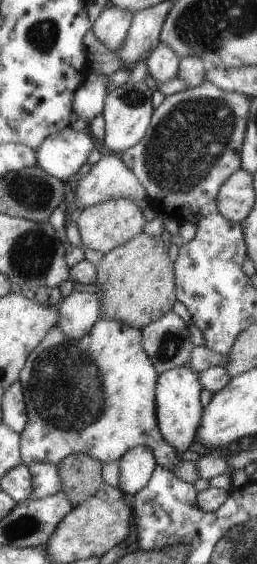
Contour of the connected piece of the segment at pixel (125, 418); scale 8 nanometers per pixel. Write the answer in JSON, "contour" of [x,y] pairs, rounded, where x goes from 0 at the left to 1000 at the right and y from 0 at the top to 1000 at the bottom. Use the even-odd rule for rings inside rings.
{"contour":[[[393,566],[315,601],[276,601],[214,574],[113,626],[74,663],[74,679],[105,716],[105,754],[78,768],[78,801],[89,821],[210,821],[226,824],[280,803],[339,803],[393,821],[432,821],[537,789],[580,793],[615,824],[673,833],[716,821],[700,800],[669,794],[611,754],[603,693],[619,663],[549,612],[545,583],[494,574]]]}

